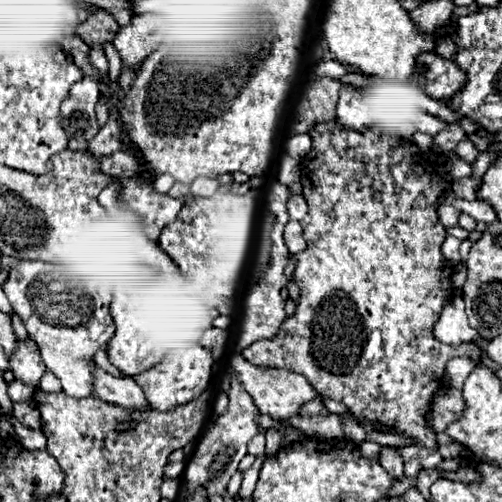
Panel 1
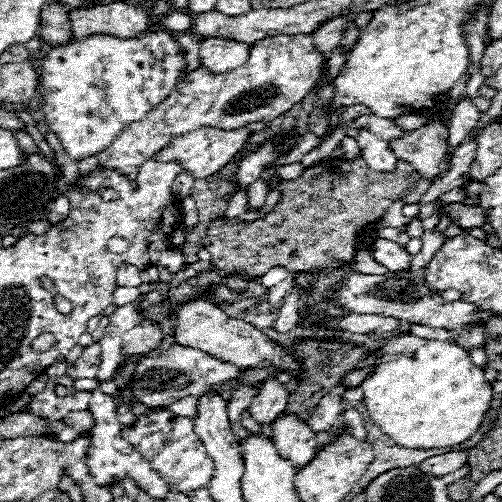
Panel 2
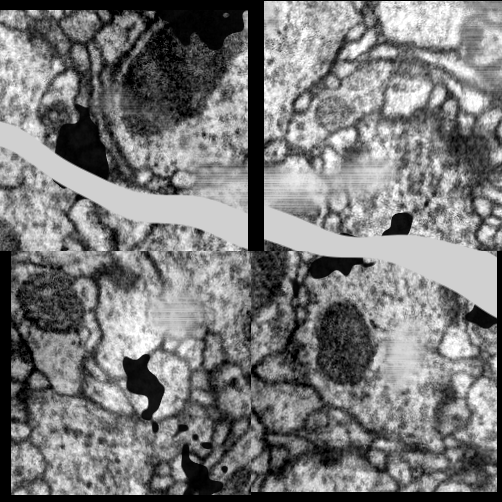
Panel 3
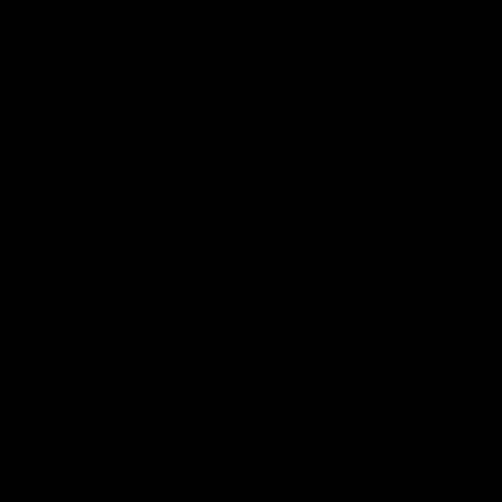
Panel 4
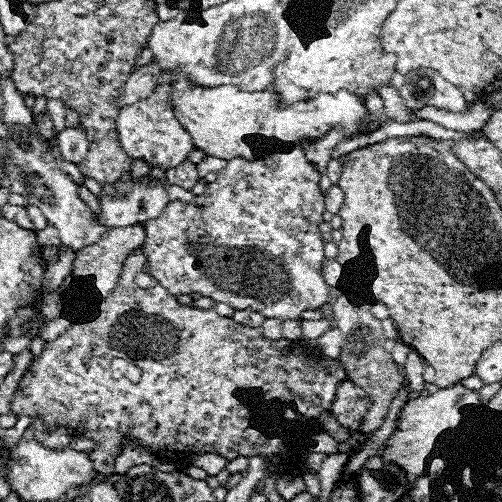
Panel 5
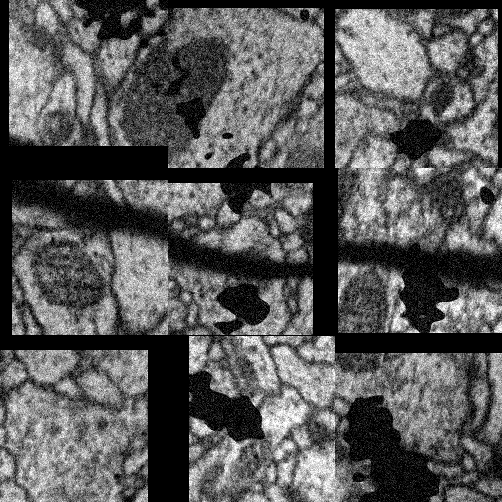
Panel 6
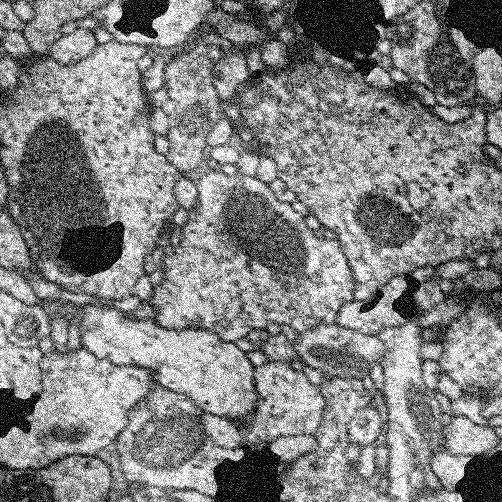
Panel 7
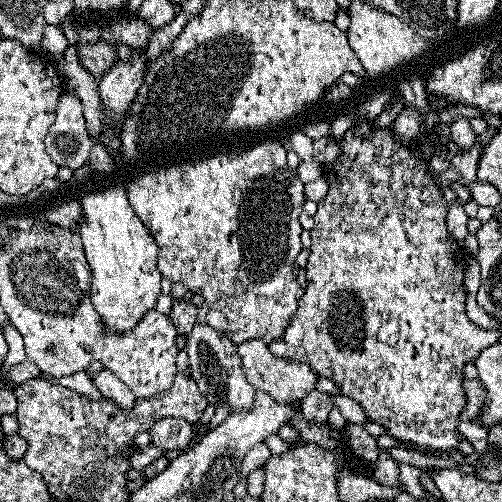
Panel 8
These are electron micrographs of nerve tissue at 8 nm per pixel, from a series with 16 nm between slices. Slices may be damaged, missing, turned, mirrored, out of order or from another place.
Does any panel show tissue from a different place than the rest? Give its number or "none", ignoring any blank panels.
2

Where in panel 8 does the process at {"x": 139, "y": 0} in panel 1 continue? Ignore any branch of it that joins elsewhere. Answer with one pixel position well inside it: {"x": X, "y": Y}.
{"x": 158, "y": 10}

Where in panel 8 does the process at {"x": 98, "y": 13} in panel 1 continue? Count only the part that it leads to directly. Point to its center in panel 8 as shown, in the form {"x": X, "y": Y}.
{"x": 96, "y": 59}

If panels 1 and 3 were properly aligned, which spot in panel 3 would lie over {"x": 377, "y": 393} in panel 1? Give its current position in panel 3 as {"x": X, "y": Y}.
{"x": 384, "y": 402}

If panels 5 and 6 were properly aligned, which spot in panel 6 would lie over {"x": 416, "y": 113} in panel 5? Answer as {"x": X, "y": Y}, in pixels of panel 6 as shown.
{"x": 85, "y": 127}

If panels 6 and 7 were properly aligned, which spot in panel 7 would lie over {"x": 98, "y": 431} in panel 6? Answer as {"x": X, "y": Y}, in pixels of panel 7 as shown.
{"x": 317, "y": 471}

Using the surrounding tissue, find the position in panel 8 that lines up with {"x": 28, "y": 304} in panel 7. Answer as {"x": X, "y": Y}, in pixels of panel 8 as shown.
{"x": 87, "y": 133}

